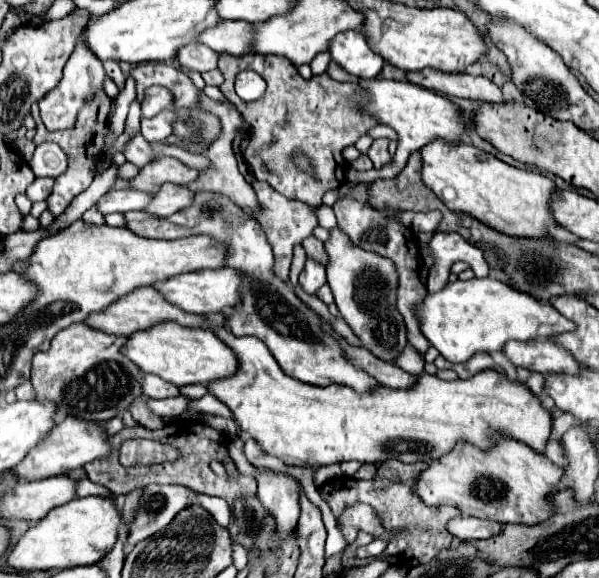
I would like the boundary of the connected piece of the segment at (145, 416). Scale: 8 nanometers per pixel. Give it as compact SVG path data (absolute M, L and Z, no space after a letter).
M137 396L137 398L129 404L127 412L135 418L138 424L150 430L157 430L165 425L162 418L155 416L155 414L149 410L149 406L147 406L147 402L145 402L143 396Z

